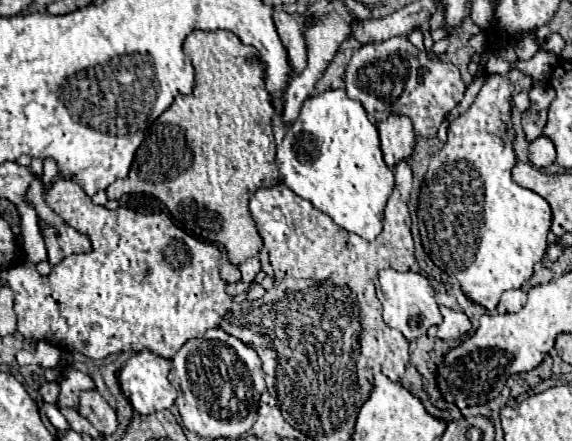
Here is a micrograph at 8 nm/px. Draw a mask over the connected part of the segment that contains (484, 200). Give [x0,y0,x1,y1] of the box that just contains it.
[418,74,552,310]

